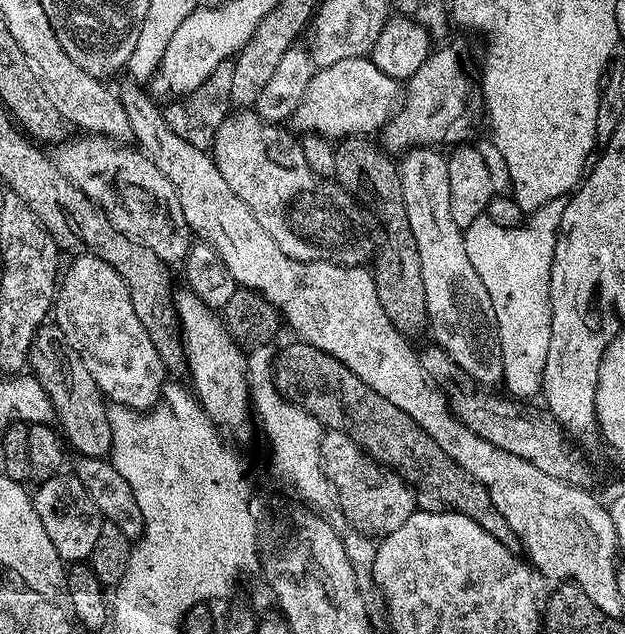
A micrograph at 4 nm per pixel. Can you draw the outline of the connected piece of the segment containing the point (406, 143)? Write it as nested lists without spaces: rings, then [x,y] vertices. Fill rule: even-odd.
[[[441,50],[430,53],[427,60],[419,67],[415,76],[407,79],[399,109],[390,117],[383,127],[386,151],[401,150],[410,152],[418,148],[433,148],[449,134],[449,129],[461,118],[465,110],[465,96],[469,92],[469,84],[453,50]]]

